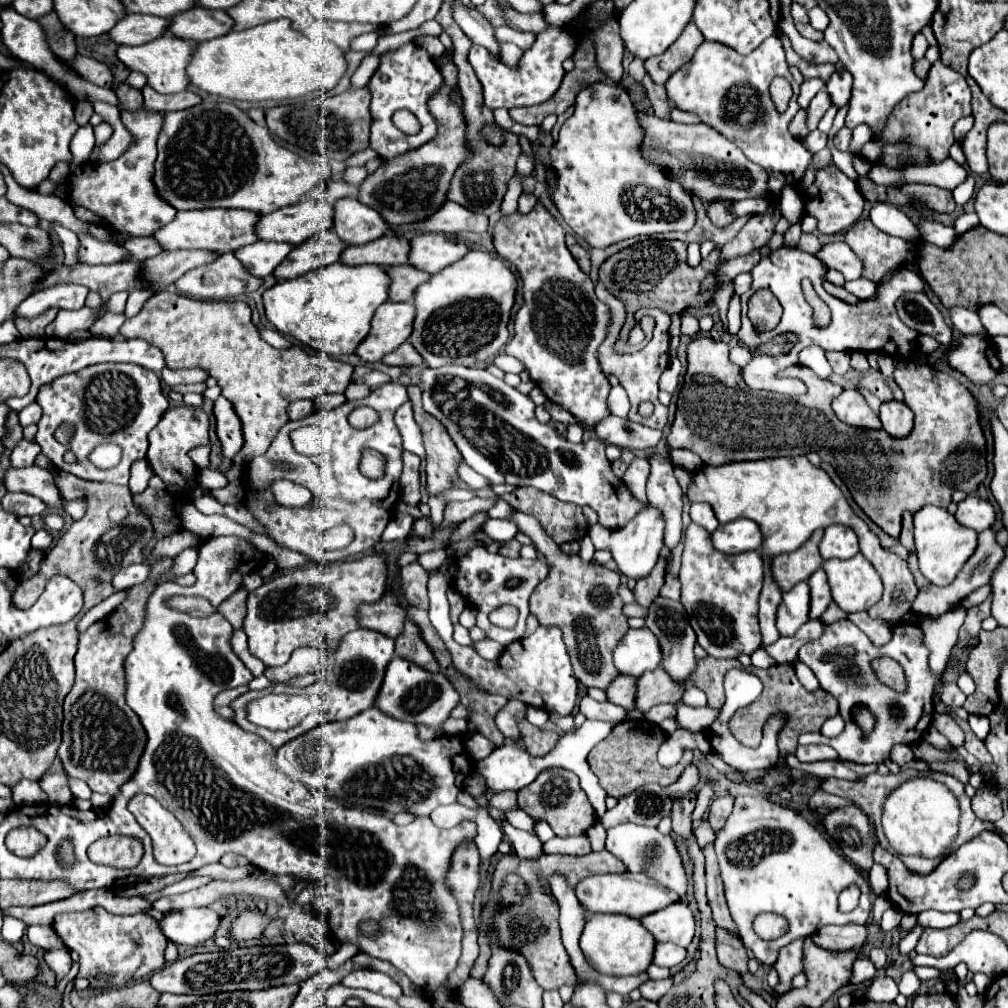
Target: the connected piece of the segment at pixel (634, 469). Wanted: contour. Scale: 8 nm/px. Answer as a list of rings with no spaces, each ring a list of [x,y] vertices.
[[[635,458],[631,462],[631,466],[627,468],[623,482],[625,486],[629,486],[629,492],[633,494],[633,498],[637,498],[641,504],[647,504],[647,496],[645,496],[645,482],[647,476],[651,472],[651,466],[645,458]]]

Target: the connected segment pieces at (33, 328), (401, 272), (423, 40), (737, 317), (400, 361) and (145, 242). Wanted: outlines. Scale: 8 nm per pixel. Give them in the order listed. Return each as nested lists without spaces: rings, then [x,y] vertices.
[[[57,308],[45,310],[45,314],[39,314],[37,318],[17,318],[15,326],[23,338],[41,338],[43,330],[57,318]]]
[[[399,264],[399,266],[389,266],[385,268],[393,280],[391,290],[389,290],[389,300],[391,302],[413,302],[413,294],[417,286],[427,282],[431,274],[425,274],[423,270],[417,270],[415,266],[409,264]]]
[[[419,36],[415,40],[415,44],[421,46],[421,48],[425,48],[433,58],[437,58],[441,52],[445,52],[445,46],[439,42],[437,36]]]
[[[733,294],[731,302],[729,302],[727,324],[729,324],[731,334],[737,334],[737,332],[739,332],[739,326],[741,326],[741,306],[739,306],[739,296],[737,296],[737,294]]]
[[[405,342],[397,350],[387,354],[383,358],[383,364],[387,364],[387,366],[421,366],[423,358],[421,358],[421,354],[417,354],[417,350],[411,346],[411,342]]]
[[[147,236],[147,238],[129,238],[125,242],[125,248],[131,252],[131,260],[147,260],[151,256],[157,256],[161,250],[161,244],[153,238],[153,236]]]

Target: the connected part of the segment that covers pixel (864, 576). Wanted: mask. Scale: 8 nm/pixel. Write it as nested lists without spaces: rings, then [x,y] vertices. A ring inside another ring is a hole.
[[[857,554],[849,560],[823,562],[835,604],[843,612],[869,610],[883,594],[883,582],[873,564]]]

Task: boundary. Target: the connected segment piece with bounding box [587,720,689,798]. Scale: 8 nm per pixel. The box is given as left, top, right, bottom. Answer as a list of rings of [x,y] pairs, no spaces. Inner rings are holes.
[[[625,720],[615,726],[615,730],[613,730],[613,734],[609,734],[609,738],[605,738],[597,746],[593,746],[587,762],[593,770],[593,774],[599,778],[605,792],[613,798],[623,798],[629,792],[633,792],[639,786],[645,786],[649,782],[659,782],[661,786],[669,786],[681,776],[683,768],[689,764],[689,750],[685,750],[683,758],[675,766],[671,766],[671,768],[661,766],[661,770],[659,770],[657,750],[661,746],[661,742],[665,742],[665,738],[667,738],[667,734],[653,722]],[[659,772],[661,772],[661,778],[659,778]]]

